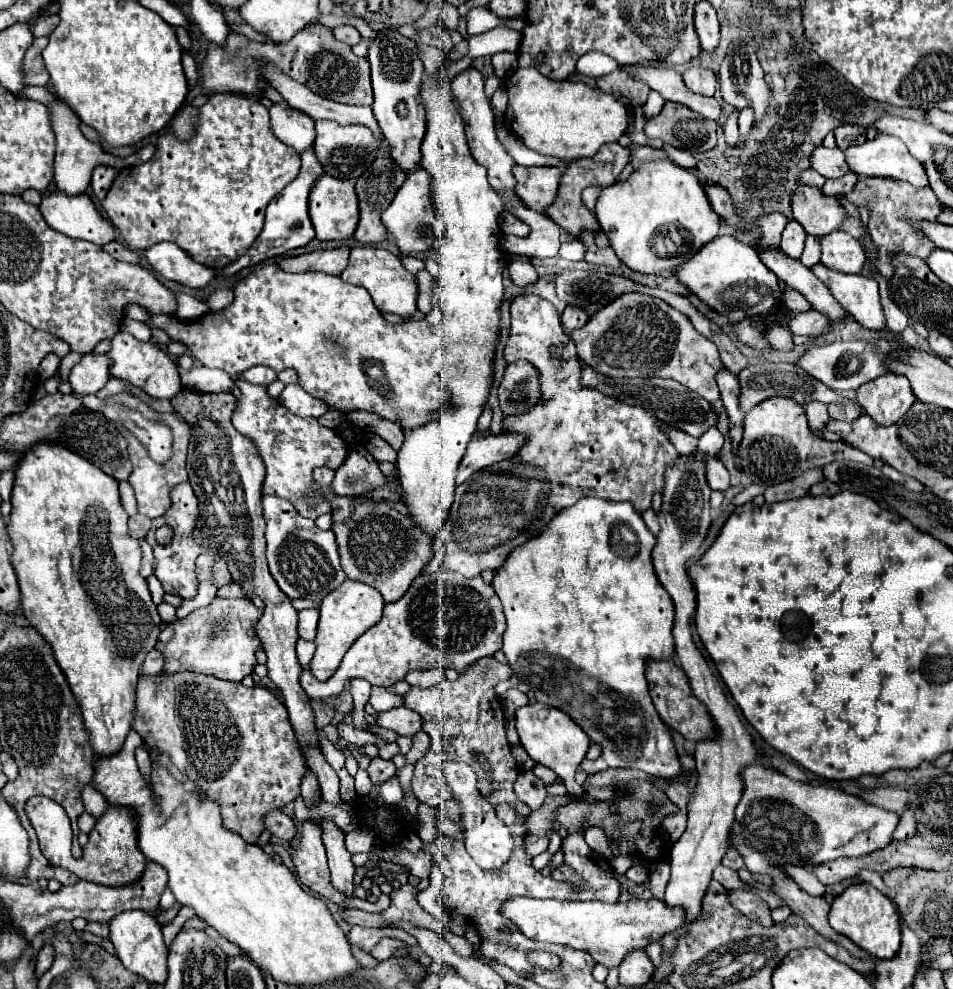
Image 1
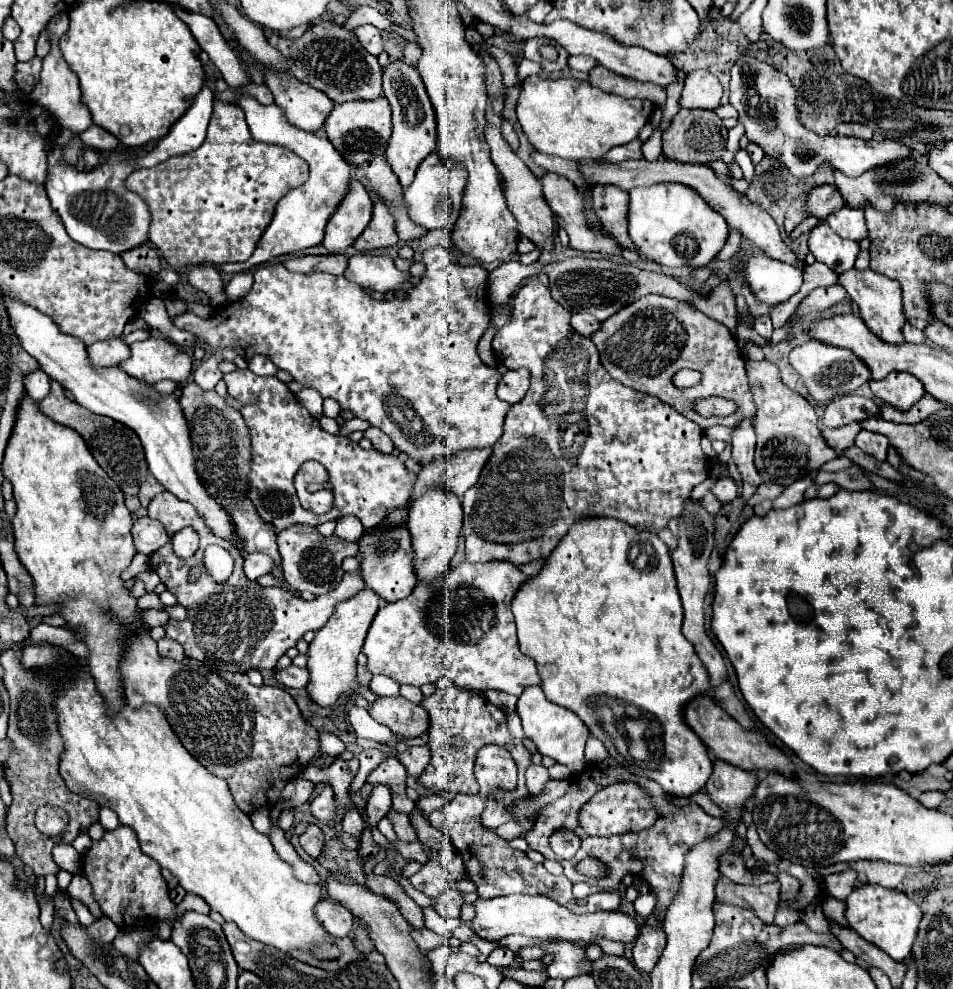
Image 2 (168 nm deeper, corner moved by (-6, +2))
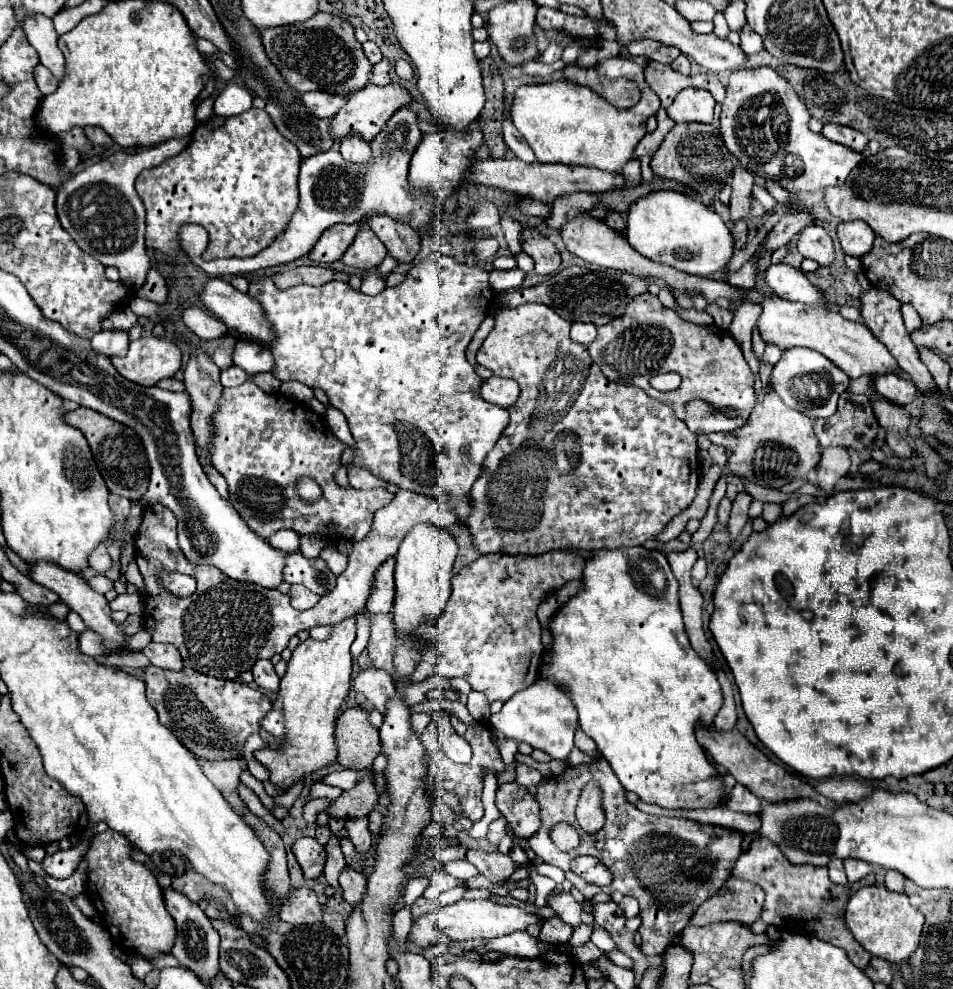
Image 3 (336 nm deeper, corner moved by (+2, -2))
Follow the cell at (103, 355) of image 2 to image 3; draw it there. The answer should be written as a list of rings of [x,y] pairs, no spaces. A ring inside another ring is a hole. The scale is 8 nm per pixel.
[[[102,329],[92,337],[92,349],[108,357],[114,357],[114,355],[124,357],[124,353],[128,351],[128,345],[130,345],[128,331],[120,331],[120,329],[114,329],[114,331]]]

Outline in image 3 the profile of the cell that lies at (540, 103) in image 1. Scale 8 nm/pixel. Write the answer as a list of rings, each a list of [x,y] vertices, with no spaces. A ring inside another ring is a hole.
[[[620,55],[596,63],[596,71],[606,79],[624,77],[642,89],[642,99],[632,109],[618,109],[584,85],[552,81],[520,87],[512,105],[512,121],[540,163],[584,165],[620,173],[646,133],[646,119],[660,109],[660,99],[646,83],[644,70],[644,65],[637,65]]]

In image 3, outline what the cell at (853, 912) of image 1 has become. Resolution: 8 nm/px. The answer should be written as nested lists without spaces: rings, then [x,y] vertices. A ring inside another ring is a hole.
[[[878,885],[856,891],[848,899],[844,919],[846,919],[846,925],[850,927],[850,931],[854,933],[856,941],[870,955],[886,959],[888,963],[896,963],[896,965],[908,961],[908,957],[916,951],[920,933],[922,933],[922,925],[924,925],[924,915],[910,905],[906,893],[894,893],[894,891],[888,891],[886,887],[878,887]]]

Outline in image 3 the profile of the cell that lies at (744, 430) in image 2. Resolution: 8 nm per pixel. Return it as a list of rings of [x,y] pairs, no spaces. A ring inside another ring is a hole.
[[[740,493],[734,501],[734,507],[732,507],[732,515],[730,515],[730,521],[728,521],[728,531],[730,531],[730,537],[736,539],[740,535],[740,531],[744,529],[744,525],[748,523],[748,507],[750,507],[750,501],[752,497],[748,493]]]

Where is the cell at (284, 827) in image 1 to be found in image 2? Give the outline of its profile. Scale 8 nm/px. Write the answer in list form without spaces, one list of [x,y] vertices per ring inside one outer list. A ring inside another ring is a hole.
[[[308,823],[306,831],[300,835],[300,845],[310,857],[316,859],[320,855],[320,851],[322,851],[322,845],[324,845],[322,829],[318,825],[314,825],[314,823]]]

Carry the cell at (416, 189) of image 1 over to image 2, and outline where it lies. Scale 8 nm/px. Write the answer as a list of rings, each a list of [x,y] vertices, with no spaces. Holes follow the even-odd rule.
[[[432,151],[420,163],[414,181],[402,189],[402,205],[408,211],[408,217],[428,231],[452,229],[458,221],[464,185],[466,185],[466,171],[452,161],[442,161],[440,153]]]

